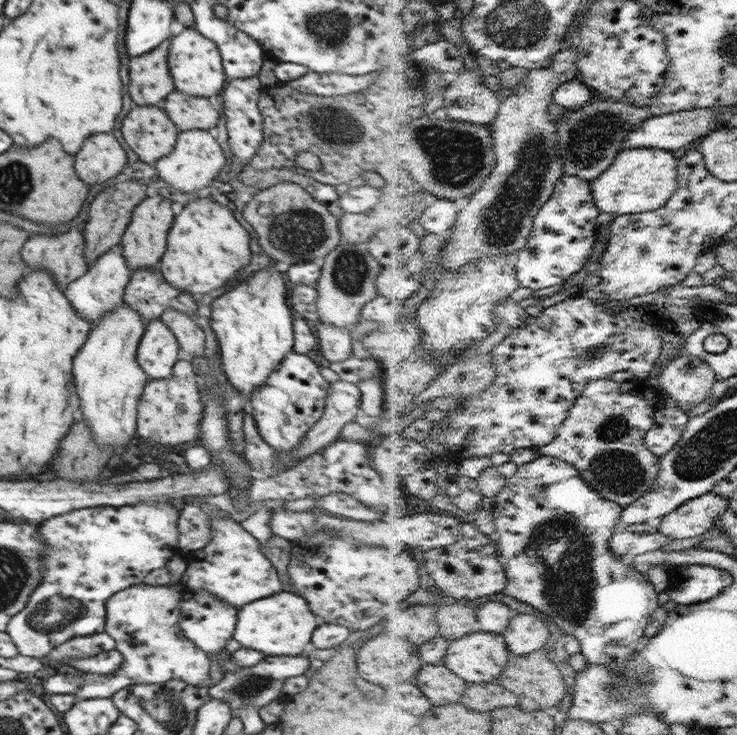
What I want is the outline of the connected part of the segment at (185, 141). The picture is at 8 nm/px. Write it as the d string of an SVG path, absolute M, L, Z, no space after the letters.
M192 128L186 132L178 133L174 150L168 156L162 156L156 161L156 176L170 184L174 190L188 194L192 192L196 196L198 190L204 190L210 186L212 180L220 174L220 171L226 166L226 156L224 150L216 140L214 131L208 129Z

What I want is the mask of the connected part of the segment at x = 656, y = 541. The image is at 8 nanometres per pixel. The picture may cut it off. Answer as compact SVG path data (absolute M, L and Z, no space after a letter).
M622 530L612 538L612 550L620 556L627 554L638 556L638 554L646 554L646 552L658 550L672 540L663 536L659 530L654 534L646 534L646 532L640 534L640 532Z

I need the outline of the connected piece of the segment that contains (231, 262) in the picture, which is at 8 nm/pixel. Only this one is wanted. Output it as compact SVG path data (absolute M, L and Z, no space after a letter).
M196 200L177 210L167 234L167 250L158 270L169 286L191 294L198 304L202 294L228 286L238 280L242 268L250 264L250 234L227 206L210 200Z

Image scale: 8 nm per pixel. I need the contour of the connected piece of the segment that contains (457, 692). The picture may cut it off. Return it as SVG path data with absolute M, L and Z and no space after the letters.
M424 663L417 683L434 705L463 702L469 684L444 663Z

